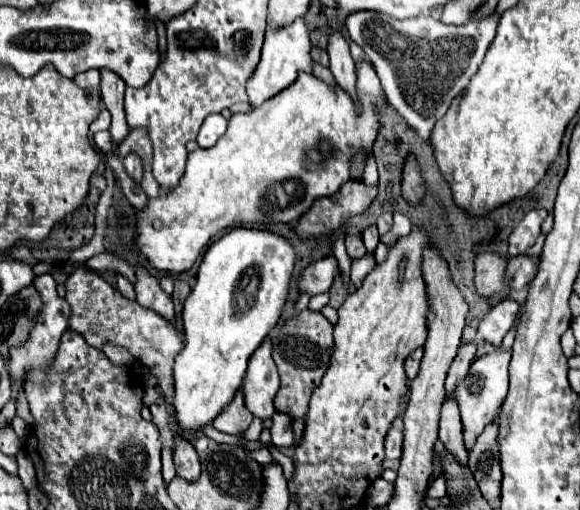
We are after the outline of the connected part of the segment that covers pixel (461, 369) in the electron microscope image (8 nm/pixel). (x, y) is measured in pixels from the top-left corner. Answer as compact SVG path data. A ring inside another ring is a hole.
M475 343L463 345L459 349L457 357L453 359L447 381L445 381L445 389L447 389L447 395L451 395L451 399L455 399L455 387L459 383L459 379L467 373L467 367L473 363L473 359L475 359Z

